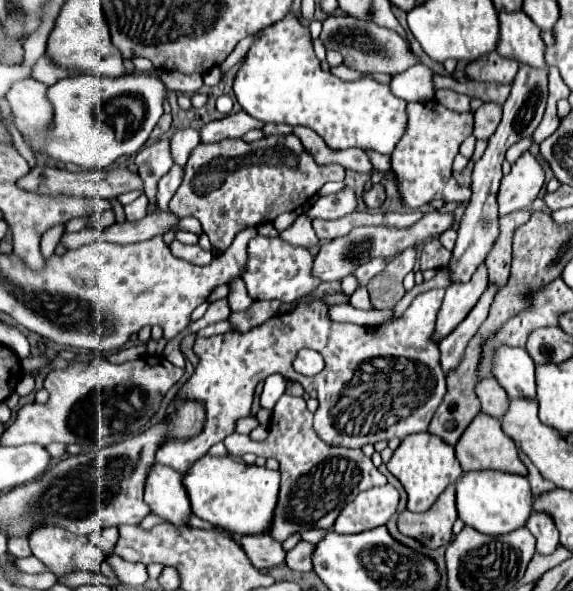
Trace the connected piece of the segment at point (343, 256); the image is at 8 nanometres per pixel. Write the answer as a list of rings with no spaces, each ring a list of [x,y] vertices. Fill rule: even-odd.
[[[431,212],[431,214],[423,214],[423,218],[415,224],[411,224],[409,228],[389,228],[389,226],[371,226],[371,228],[353,228],[349,234],[339,236],[327,244],[321,246],[319,254],[315,256],[315,274],[323,280],[323,282],[331,282],[331,280],[343,280],[345,276],[349,276],[357,264],[367,262],[371,258],[393,258],[399,252],[403,252],[405,248],[417,246],[429,238],[435,238],[439,234],[443,234],[447,228],[451,228],[453,216],[451,214],[443,214],[443,212]]]

